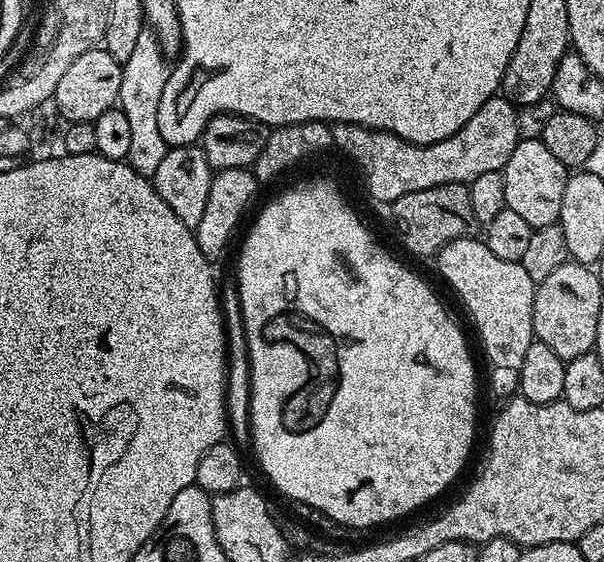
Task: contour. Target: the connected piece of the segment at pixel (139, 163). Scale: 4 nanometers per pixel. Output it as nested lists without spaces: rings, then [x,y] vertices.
[[[145,29],[138,33],[138,42],[130,61],[122,66],[124,72],[118,107],[126,113],[126,121],[130,125],[130,153],[126,162],[138,174],[151,177],[162,162],[162,157],[166,157],[170,150],[168,143],[162,141],[162,133],[158,130],[158,105],[162,101],[162,89],[166,89],[170,63],[164,50],[158,45],[155,31]]]

